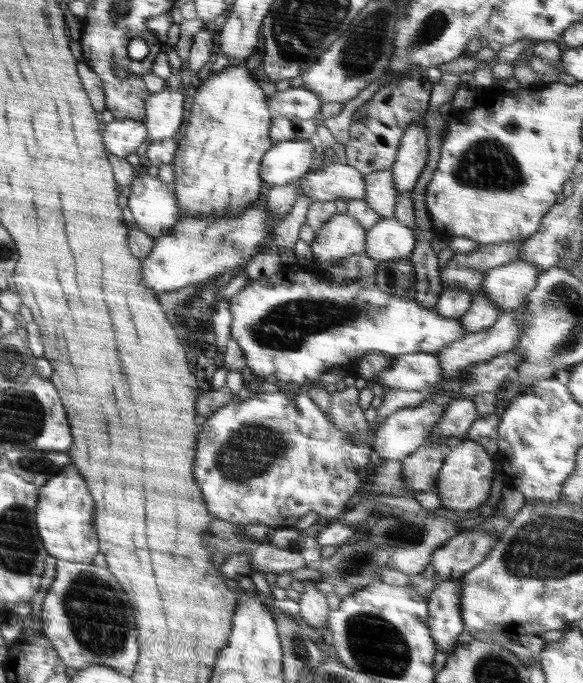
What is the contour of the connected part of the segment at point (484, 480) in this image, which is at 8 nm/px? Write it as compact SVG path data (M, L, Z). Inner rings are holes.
M464 437L459 443L451 446L434 488L443 508L450 511L482 512L491 494L496 465L497 462L489 452L472 439Z

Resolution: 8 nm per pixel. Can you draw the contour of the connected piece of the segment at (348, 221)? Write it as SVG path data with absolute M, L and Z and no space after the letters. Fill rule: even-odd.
M336 213L310 242L315 262L324 271L350 255L366 254L367 230L348 213Z

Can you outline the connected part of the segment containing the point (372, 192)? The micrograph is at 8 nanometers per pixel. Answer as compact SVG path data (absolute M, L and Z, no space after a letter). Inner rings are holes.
M392 169L374 171L364 178L364 200L374 211L380 213L380 218L394 217L394 206L396 204L396 189L392 179Z

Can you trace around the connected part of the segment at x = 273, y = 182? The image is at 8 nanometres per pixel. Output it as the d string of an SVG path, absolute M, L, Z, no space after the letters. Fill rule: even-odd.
M283 140L273 144L260 163L260 176L271 187L288 184L312 166L315 140Z

